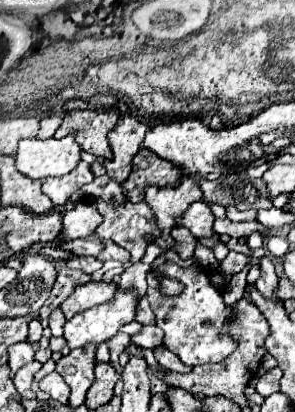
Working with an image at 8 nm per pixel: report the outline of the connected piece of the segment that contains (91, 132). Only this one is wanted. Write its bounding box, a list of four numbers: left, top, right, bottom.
[55,110,119,160]

